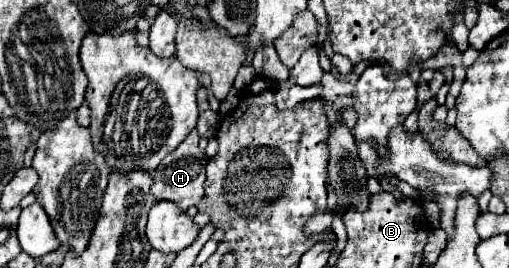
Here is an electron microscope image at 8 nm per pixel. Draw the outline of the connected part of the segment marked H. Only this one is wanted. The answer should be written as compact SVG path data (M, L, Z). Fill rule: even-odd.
M192 132L170 156L166 156L162 160L162 164L154 170L152 178L154 184L150 186L150 194L158 200L170 200L174 204L178 204L178 208L182 208L184 212L190 206L196 206L202 196L204 196L204 180L206 180L206 154L198 148L198 134Z

